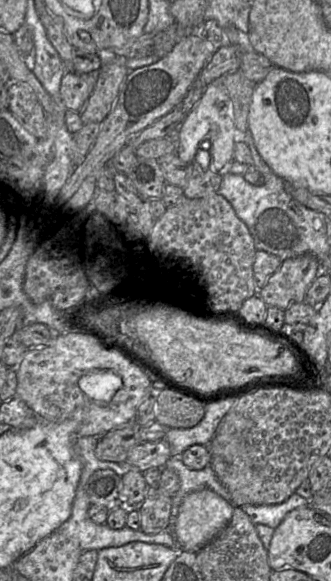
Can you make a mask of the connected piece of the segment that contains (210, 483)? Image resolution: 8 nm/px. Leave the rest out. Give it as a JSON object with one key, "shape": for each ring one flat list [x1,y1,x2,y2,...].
{"shape":[[170,457,166,461,164,467,173,470,180,479,180,488,178,492,172,497,171,514,169,518,169,524,166,529,166,531,170,531,172,535,179,506,184,497,190,492,201,489,210,489,219,494,229,503,232,503,231,494,218,479,210,465,207,465,200,470,193,470,188,468,180,457]]}

